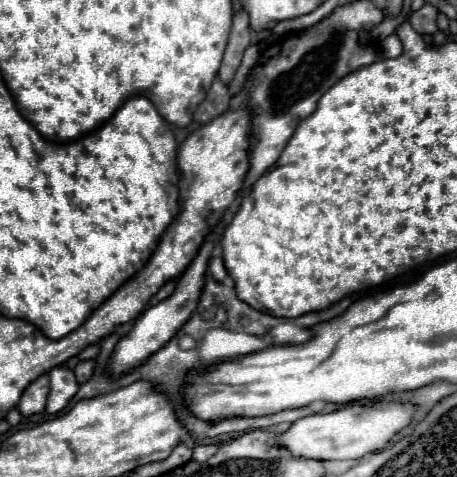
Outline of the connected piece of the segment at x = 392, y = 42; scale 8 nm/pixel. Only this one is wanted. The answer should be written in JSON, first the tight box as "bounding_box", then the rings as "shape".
{"bounding_box":[381,34,403,58],"shape":[[[391,34],[381,43],[383,56],[387,58],[397,58],[403,52],[403,46],[400,40],[397,40],[397,35]]]}

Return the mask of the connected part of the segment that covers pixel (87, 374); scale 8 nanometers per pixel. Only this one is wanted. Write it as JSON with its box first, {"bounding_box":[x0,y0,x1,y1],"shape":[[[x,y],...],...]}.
{"bounding_box":[75,360,95,384],"shape":[[[83,360],[83,362],[79,362],[77,368],[75,368],[77,382],[79,382],[79,384],[87,382],[87,380],[91,378],[91,374],[93,374],[93,368],[95,368],[95,360]]]}

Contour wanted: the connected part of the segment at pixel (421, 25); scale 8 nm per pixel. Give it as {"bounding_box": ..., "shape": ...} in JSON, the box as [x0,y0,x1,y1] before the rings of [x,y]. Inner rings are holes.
{"bounding_box":[409,4,439,36],"shape":[[[423,4],[423,8],[417,10],[417,12],[413,12],[413,14],[409,16],[409,20],[411,20],[411,26],[413,26],[421,36],[425,36],[425,34],[437,32],[437,14],[439,14],[437,6],[433,6],[433,4]]]}

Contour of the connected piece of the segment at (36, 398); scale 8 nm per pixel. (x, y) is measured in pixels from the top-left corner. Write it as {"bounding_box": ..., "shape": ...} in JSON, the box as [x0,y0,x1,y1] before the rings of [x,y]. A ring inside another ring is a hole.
{"bounding_box":[17,374,49,416],"shape":[[[43,374],[43,376],[39,376],[35,382],[31,382],[25,388],[25,392],[23,392],[23,396],[21,396],[19,404],[17,404],[19,412],[23,416],[31,416],[31,414],[43,412],[47,394],[49,394],[49,376]]]}

